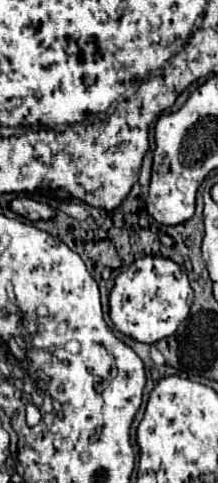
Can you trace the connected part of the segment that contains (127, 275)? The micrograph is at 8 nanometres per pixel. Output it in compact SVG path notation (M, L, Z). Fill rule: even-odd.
M145 256L135 260L115 278L115 286L109 296L109 316L113 326L125 336L135 338L137 342L155 344L179 328L179 324L187 318L191 304L193 290L187 274L173 260Z

